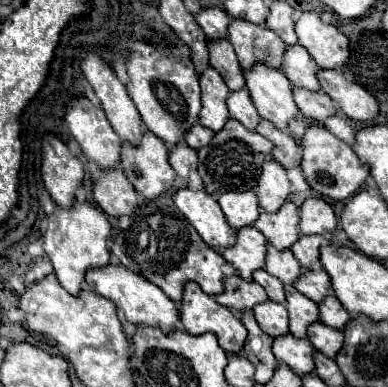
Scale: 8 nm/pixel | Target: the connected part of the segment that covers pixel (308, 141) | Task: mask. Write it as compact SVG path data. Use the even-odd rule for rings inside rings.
M311 124L301 136L301 150L303 150L301 170L311 190L317 192L319 196L327 196L333 200L345 200L353 196L363 186L365 178L369 176L369 166L357 158L357 154L353 152L349 144L333 136L325 126Z

